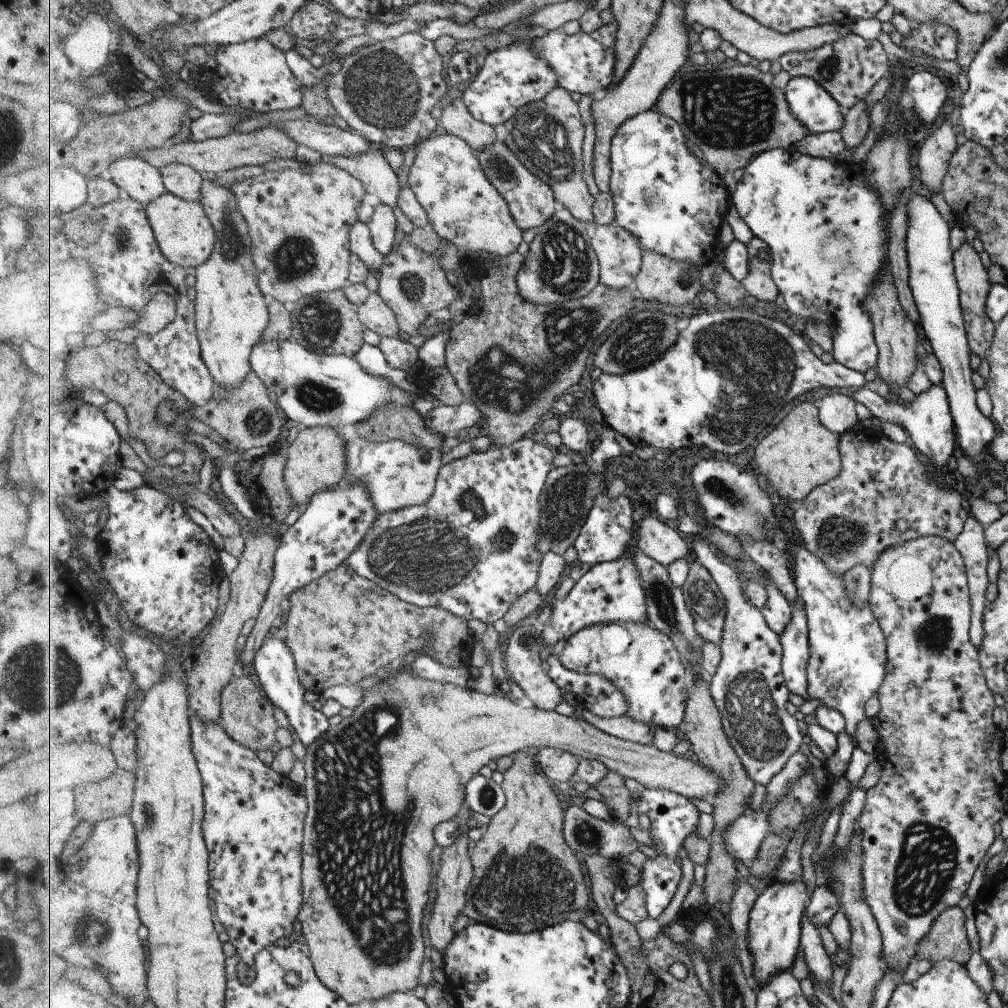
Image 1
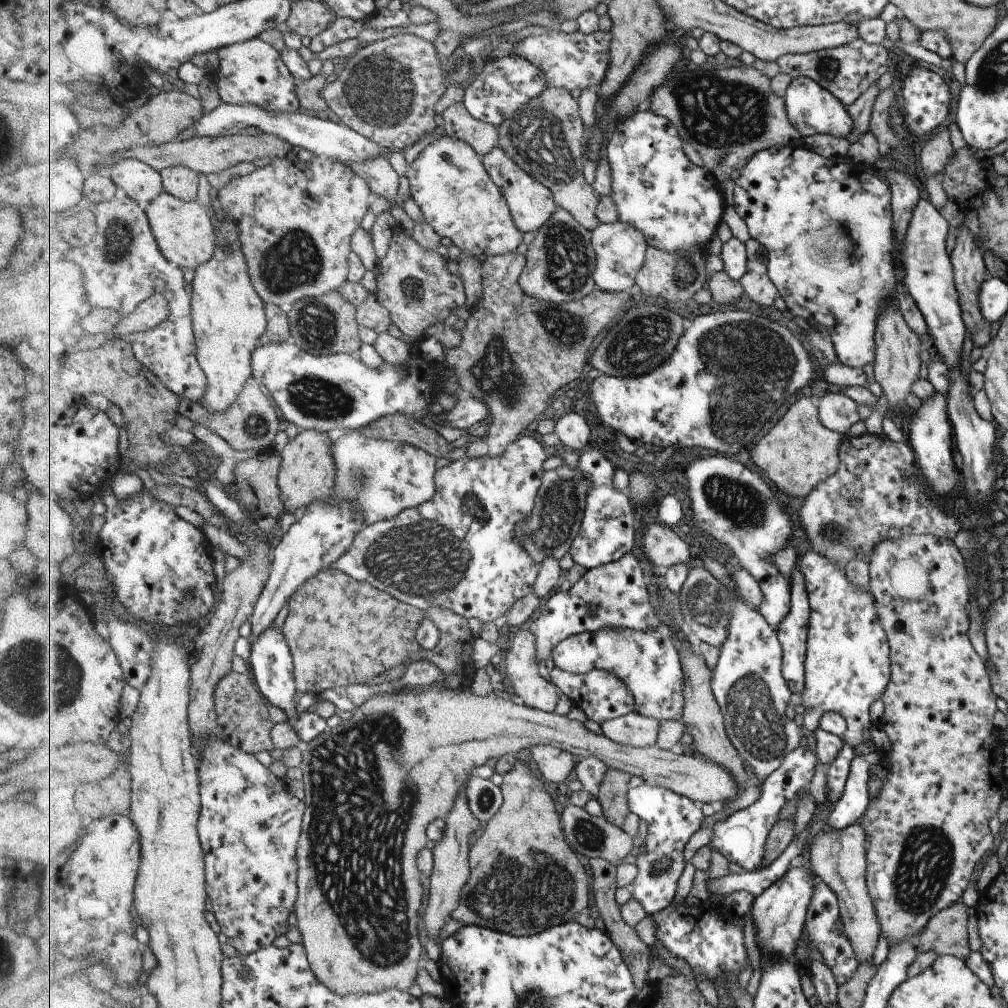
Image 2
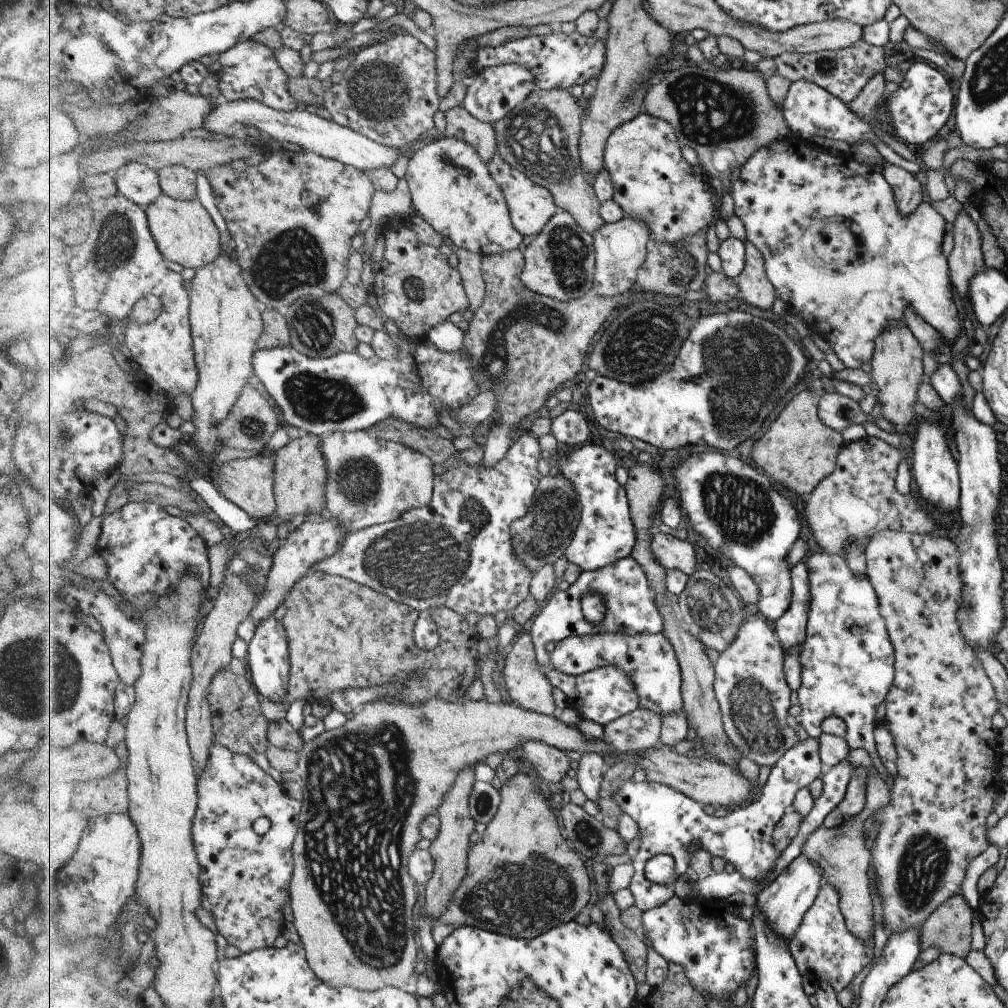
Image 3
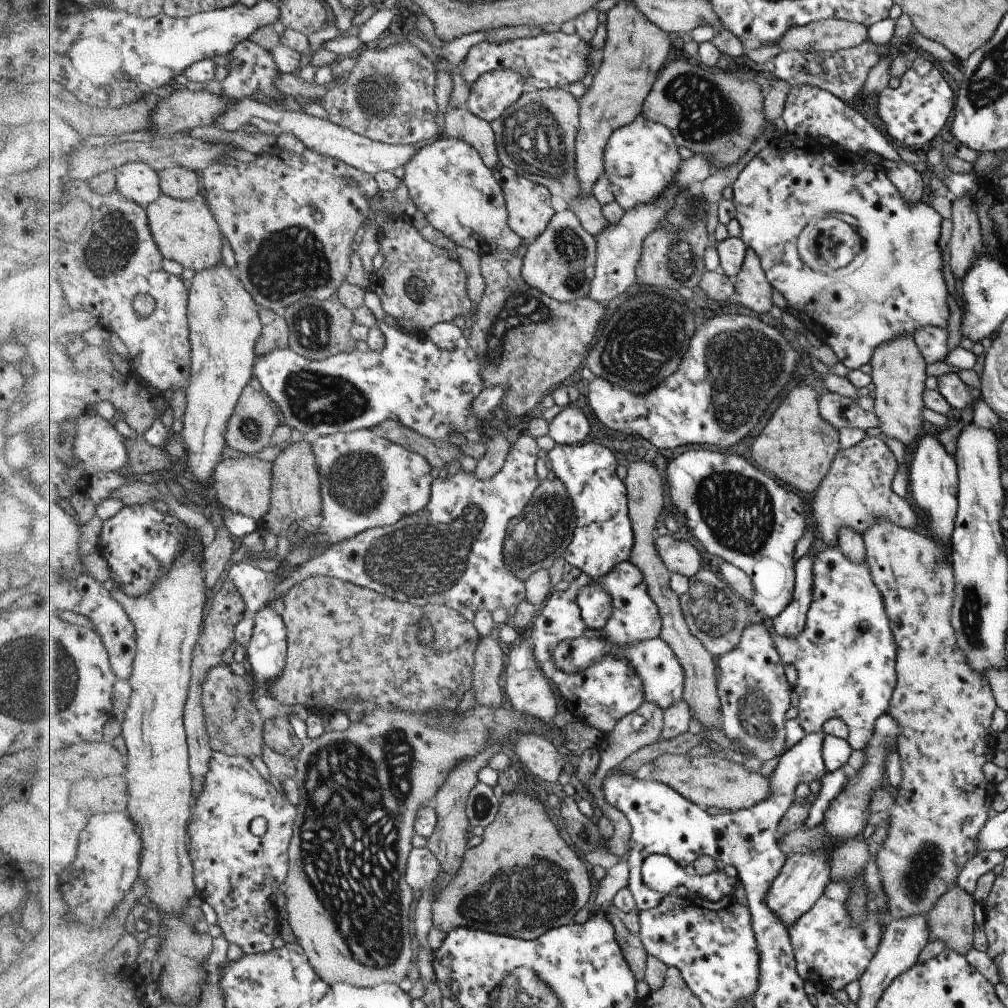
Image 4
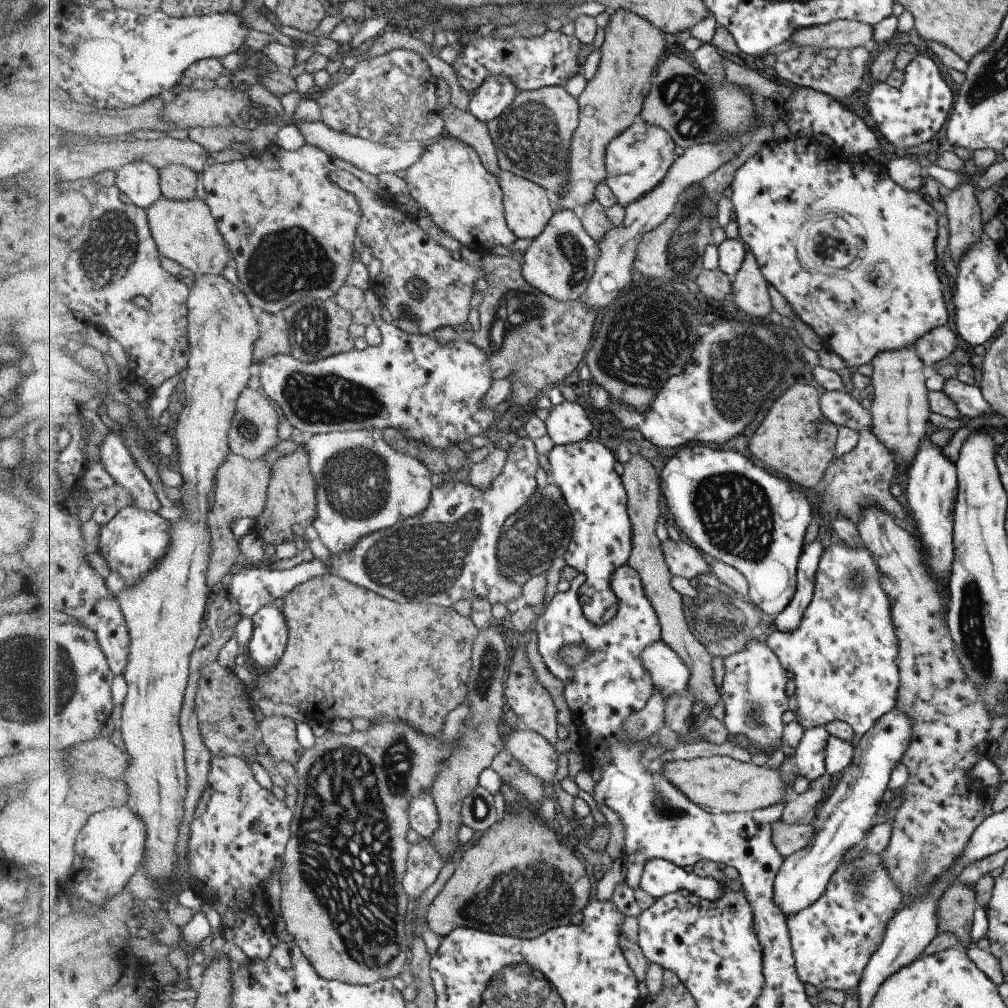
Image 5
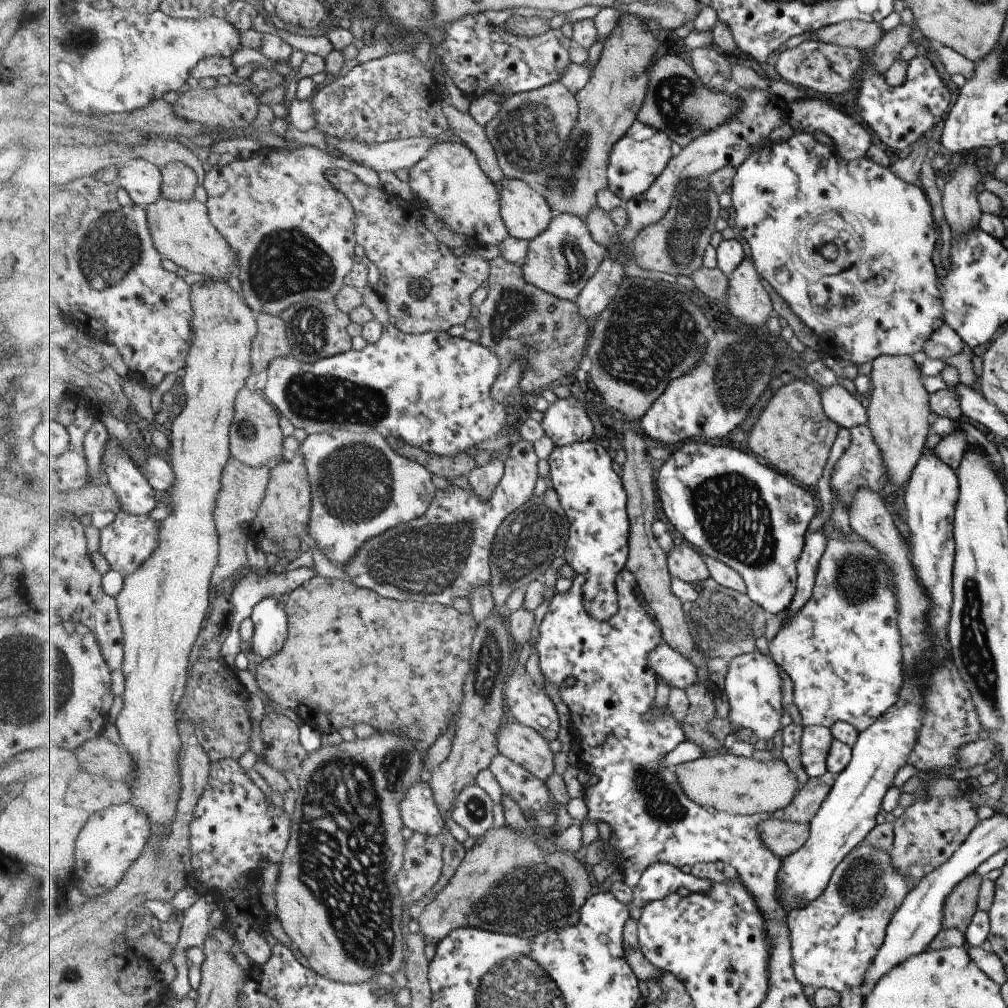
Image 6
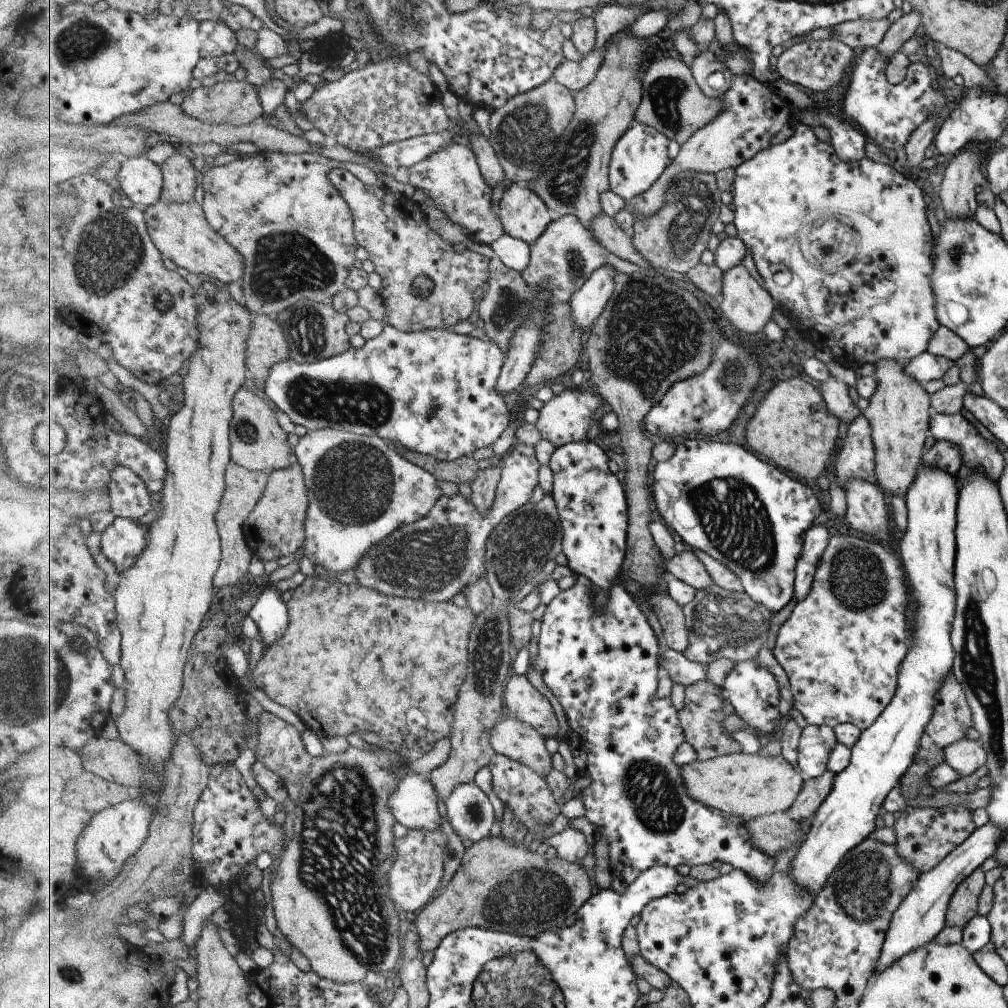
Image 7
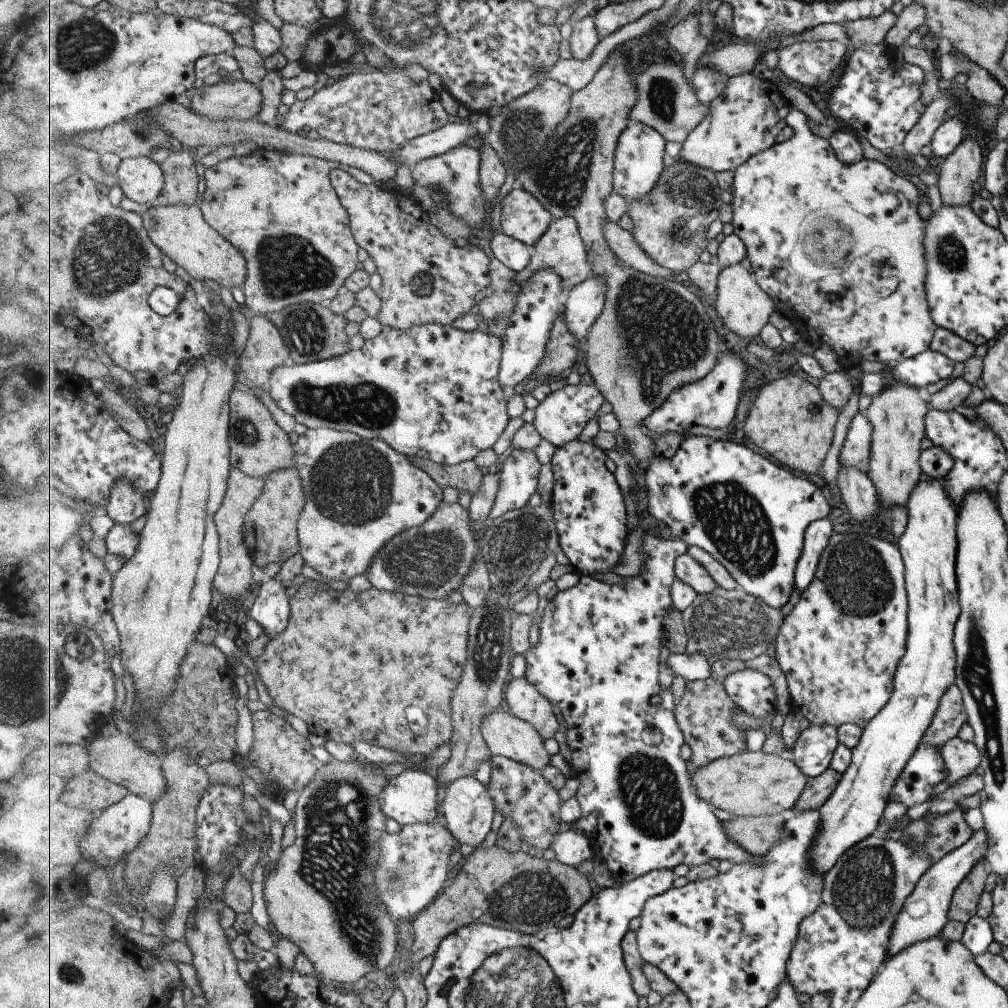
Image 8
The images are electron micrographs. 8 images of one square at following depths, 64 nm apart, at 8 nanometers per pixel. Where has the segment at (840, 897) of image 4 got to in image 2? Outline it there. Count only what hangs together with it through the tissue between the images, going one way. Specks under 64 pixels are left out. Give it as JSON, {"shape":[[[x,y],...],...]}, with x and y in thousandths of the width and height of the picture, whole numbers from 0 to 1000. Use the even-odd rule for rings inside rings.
{"shape":[[[812,873],[808,879],[807,893],[804,894],[804,899],[801,902],[800,922],[797,925],[797,933],[793,935],[789,953],[797,959],[797,962],[801,963],[800,959],[803,958],[801,935],[805,935],[809,938],[809,942],[814,946],[816,956],[822,958],[830,979],[846,969],[848,962],[851,960],[851,947],[843,932],[834,927],[832,923],[828,923],[828,915],[833,912],[830,888],[823,882],[823,879]]]}

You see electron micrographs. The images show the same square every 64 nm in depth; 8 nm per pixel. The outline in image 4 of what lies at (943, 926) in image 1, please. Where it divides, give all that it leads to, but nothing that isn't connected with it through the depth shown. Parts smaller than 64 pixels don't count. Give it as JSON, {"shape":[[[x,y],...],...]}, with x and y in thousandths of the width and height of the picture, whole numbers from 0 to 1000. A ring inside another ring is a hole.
{"shape":[[[947,878],[918,907],[922,935],[932,933],[938,941],[959,946],[963,941],[966,921],[966,891]]]}

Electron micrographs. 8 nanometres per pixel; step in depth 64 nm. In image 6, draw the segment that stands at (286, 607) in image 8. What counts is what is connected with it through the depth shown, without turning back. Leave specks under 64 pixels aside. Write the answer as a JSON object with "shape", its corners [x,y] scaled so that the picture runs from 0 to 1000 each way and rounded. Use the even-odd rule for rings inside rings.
{"shape":[[[263,593],[251,606],[252,630],[249,645],[254,656],[267,655],[275,651],[286,632],[286,611],[284,602],[275,593]]]}

